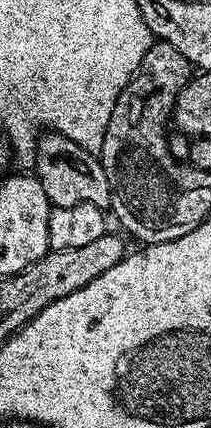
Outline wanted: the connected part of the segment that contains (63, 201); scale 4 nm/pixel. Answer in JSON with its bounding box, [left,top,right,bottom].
[33,133,113,209]

